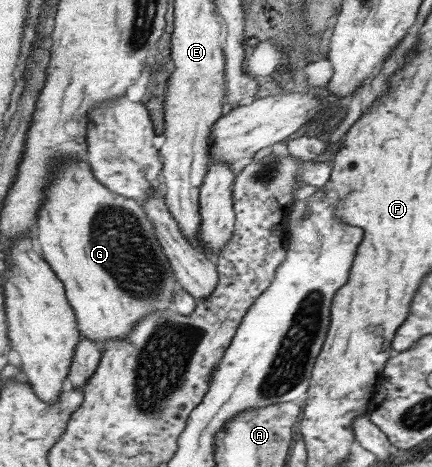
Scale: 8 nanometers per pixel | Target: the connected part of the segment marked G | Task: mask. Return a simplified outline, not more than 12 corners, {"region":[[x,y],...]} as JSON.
{"region":[[68,162],[37,247],[81,334],[126,341],[183,290],[137,199]]}

